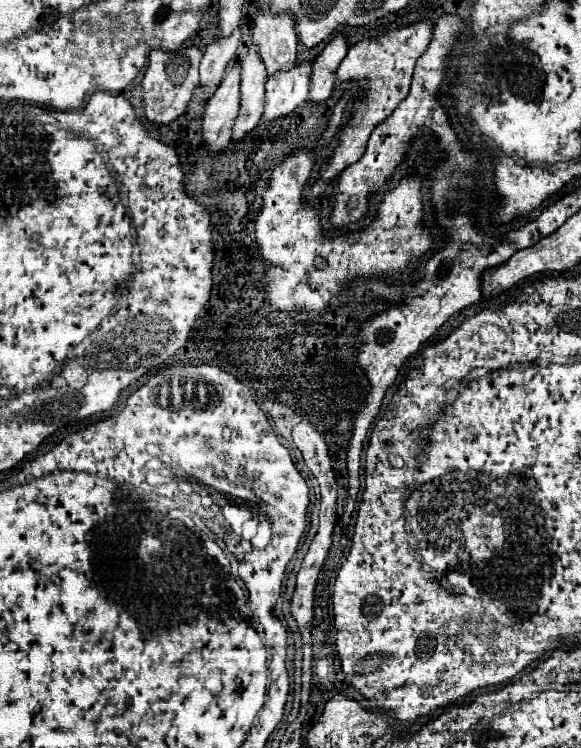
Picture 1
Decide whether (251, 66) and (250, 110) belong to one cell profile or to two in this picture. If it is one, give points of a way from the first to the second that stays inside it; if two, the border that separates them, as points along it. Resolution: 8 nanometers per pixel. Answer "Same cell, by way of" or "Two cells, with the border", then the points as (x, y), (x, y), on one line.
Same cell, by way of (249, 88)

